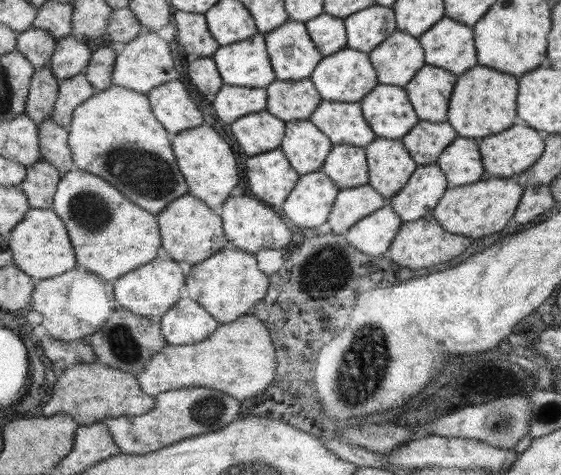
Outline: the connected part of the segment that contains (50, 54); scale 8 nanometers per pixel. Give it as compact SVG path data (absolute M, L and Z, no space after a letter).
M34 25L20 34L18 49L34 63L38 71L42 71L51 65L58 49L58 39L51 30Z

